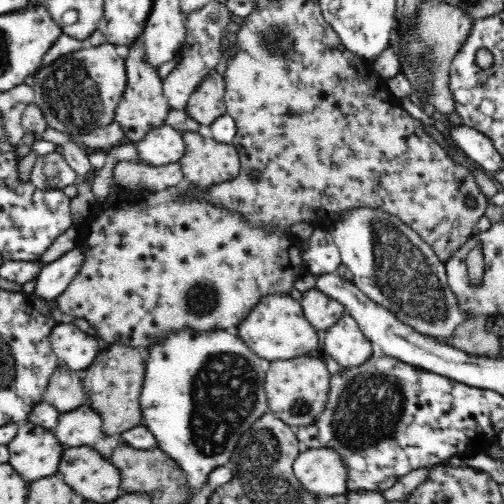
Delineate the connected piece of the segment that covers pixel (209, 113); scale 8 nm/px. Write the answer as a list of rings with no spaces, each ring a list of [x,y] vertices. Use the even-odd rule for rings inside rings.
[[[212,70],[190,95],[185,110],[188,116],[198,121],[205,130],[219,116],[227,113],[225,88],[224,78],[216,70]]]

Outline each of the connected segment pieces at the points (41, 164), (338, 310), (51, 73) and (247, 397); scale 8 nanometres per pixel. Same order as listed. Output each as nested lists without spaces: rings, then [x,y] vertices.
[[[54,151],[52,154],[38,157],[29,180],[36,188],[47,191],[72,186],[76,184],[77,178],[76,171],[66,163],[64,156]]]
[[[316,288],[303,292],[300,304],[304,316],[317,331],[330,328],[342,315],[346,315],[342,304]]]
[[[113,44],[78,48],[38,70],[32,86],[34,102],[44,113],[50,128],[69,137],[90,134],[115,121],[115,110],[127,83],[125,70],[125,60],[118,55]]]
[[[229,329],[170,331],[165,339],[150,345],[147,350],[148,361],[140,396],[141,424],[154,435],[157,447],[183,470],[192,498],[208,482],[208,474],[218,466],[225,466],[232,458],[238,441],[256,420],[269,412],[264,372],[270,362],[258,358],[235,331]]]

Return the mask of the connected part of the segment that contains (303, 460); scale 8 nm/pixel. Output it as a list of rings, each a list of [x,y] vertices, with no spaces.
[[[305,448],[295,458],[293,471],[304,490],[326,497],[346,495],[347,470],[333,448]]]

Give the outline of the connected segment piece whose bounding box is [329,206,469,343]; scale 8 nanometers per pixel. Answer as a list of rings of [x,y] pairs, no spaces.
[[[354,208],[340,214],[337,222],[331,224],[330,234],[340,251],[342,263],[352,272],[352,280],[370,300],[393,312],[400,322],[411,326],[416,332],[431,336],[444,343],[452,338],[456,326],[468,320],[466,311],[460,309],[456,293],[448,285],[445,263],[440,261],[434,249],[408,225],[396,216],[392,216],[377,208]]]

